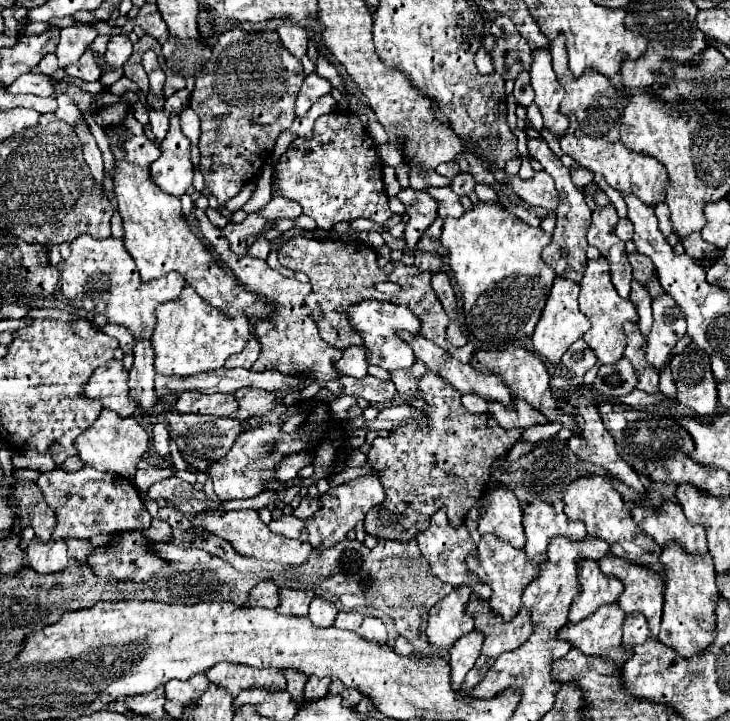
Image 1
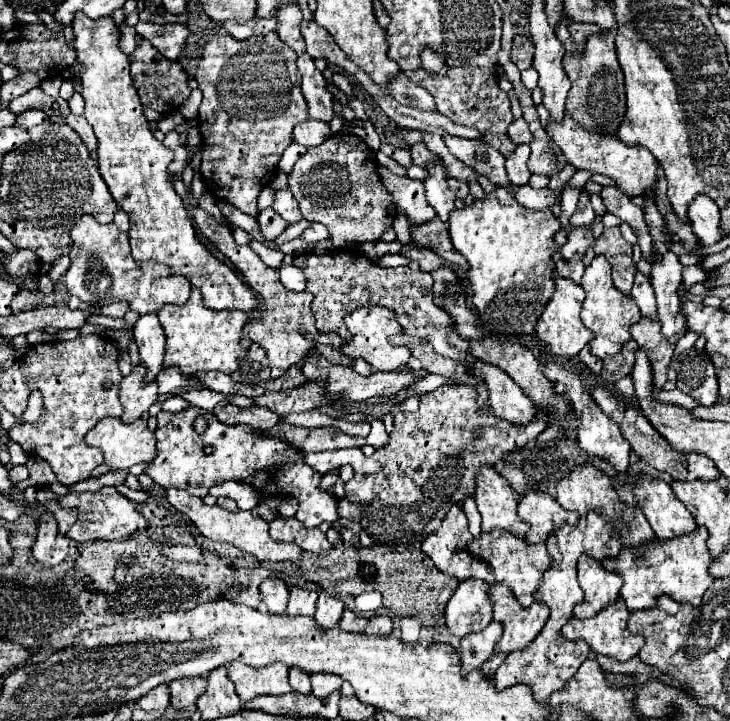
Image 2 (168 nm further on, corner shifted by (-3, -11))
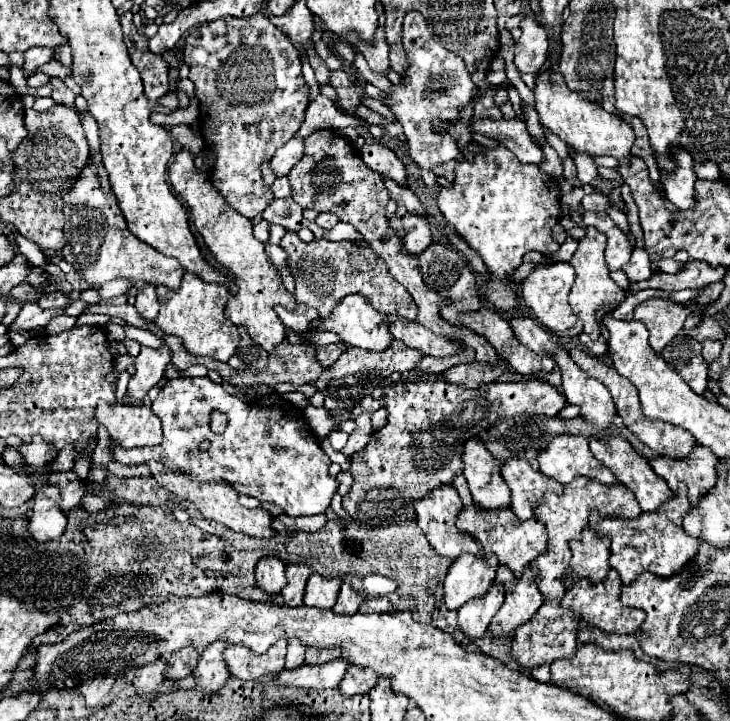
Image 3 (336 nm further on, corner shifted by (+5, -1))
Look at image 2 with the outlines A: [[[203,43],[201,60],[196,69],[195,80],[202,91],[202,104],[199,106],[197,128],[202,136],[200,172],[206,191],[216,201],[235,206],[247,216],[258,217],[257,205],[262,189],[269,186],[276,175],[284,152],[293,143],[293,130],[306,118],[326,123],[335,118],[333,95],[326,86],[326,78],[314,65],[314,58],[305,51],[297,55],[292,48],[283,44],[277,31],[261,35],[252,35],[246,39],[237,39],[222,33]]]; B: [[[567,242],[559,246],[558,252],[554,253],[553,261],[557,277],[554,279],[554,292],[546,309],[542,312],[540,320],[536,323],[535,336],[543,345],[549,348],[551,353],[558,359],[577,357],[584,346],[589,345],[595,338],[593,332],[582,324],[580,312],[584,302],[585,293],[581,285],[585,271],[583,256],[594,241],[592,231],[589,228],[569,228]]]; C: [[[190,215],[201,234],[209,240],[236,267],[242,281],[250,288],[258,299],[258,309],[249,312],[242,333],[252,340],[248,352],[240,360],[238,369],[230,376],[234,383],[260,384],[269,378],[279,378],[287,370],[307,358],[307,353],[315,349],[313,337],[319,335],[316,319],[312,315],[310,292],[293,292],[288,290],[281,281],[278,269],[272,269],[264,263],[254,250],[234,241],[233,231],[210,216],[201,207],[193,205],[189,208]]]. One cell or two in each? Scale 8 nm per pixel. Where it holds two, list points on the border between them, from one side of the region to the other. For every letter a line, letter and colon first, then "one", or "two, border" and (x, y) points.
A: two, border (297, 55), (295, 64), (301, 75), (300, 88), (306, 103), (306, 115), (308, 117)
B: two, border (557, 276), (560, 275), (572, 279), (580, 284)
C: two, border (253, 343), (257, 343), (265, 351), (271, 376)

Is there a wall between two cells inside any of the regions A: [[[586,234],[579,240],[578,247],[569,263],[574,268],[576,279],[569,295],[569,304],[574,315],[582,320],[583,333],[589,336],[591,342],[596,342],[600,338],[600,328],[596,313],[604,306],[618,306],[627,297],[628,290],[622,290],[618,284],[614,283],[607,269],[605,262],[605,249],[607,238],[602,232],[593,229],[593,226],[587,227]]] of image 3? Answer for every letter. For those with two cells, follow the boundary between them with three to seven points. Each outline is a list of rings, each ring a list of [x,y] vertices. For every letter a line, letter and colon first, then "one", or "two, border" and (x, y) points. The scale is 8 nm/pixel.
A: one

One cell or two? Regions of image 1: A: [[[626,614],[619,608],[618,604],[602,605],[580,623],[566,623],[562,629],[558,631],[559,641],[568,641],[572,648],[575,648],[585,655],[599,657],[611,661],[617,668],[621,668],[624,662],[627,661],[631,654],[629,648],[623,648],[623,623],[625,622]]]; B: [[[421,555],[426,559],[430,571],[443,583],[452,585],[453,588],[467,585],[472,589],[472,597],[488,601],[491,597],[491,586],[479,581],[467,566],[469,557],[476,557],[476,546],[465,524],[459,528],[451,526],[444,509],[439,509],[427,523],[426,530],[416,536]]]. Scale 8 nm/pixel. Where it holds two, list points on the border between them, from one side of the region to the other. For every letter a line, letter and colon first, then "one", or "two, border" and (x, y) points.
A: one
B: one

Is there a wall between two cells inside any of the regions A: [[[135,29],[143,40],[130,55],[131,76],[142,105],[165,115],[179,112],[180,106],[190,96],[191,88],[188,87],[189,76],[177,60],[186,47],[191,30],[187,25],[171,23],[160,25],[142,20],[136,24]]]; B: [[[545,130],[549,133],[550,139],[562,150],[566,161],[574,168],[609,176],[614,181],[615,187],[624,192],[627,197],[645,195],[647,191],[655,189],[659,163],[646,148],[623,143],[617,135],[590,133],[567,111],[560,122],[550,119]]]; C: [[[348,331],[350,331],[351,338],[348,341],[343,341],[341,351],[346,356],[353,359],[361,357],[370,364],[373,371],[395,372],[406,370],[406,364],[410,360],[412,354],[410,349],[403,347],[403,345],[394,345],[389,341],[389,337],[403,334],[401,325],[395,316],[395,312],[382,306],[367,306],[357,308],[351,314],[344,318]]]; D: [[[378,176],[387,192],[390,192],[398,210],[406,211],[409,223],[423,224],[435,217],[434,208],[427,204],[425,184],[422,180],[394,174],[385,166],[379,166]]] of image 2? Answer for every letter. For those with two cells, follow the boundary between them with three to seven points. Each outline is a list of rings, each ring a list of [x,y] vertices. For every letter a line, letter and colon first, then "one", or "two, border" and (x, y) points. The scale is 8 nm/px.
A: two, border (143, 39), (159, 53), (176, 61)
B: one
C: one
D: one

